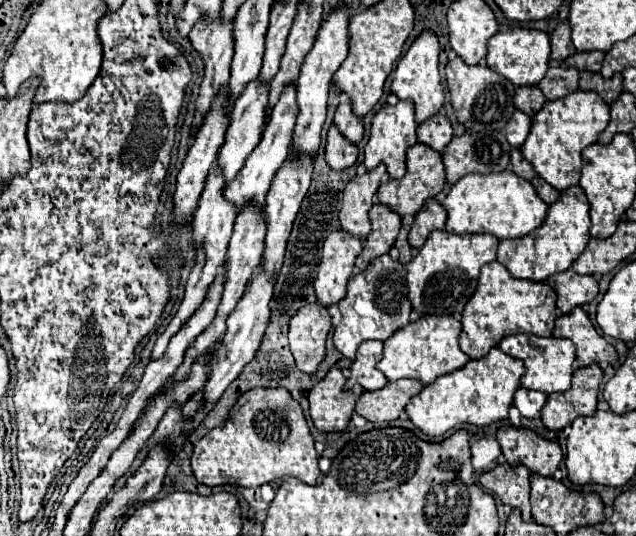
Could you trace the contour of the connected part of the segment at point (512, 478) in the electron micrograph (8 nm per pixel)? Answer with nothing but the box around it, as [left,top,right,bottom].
[479,464,531,520]

